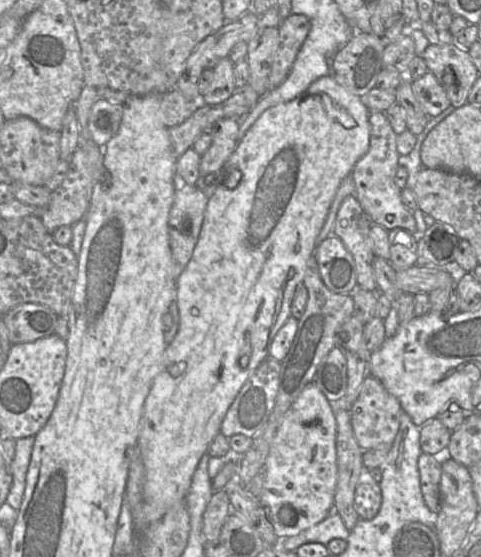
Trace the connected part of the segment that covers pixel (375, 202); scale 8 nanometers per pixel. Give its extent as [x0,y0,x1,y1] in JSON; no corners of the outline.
[352,112,416,233]

